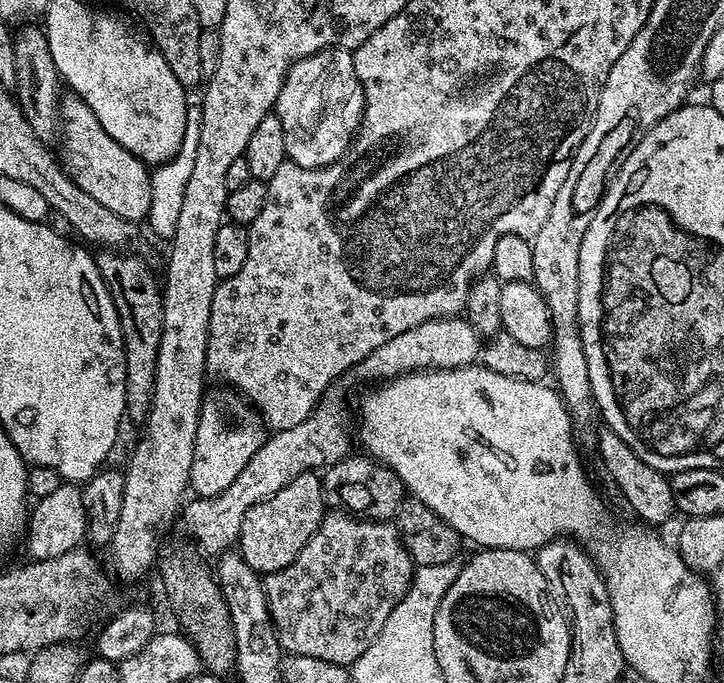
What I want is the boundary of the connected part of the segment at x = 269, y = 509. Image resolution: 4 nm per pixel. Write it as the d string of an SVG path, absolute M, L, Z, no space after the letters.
M312 470L298 474L298 478L282 486L278 494L246 510L238 541L240 557L244 559L246 566L261 574L282 570L290 566L290 562L294 562L298 554L302 554L302 546L310 542L310 538L324 521L325 515L326 505L321 477Z

